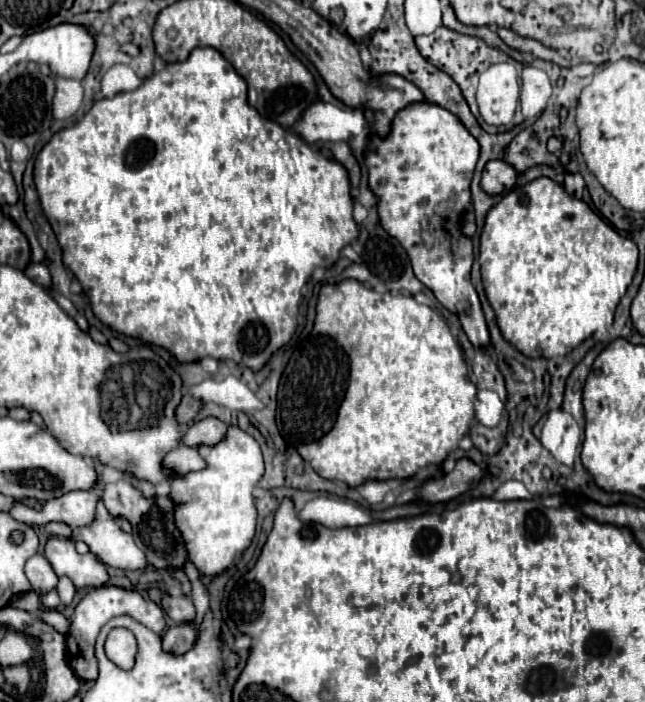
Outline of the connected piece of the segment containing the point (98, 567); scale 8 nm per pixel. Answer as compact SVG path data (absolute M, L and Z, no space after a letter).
M47 539L45 559L51 563L57 577L69 577L77 589L101 587L109 579L101 559L93 553L77 553L73 539Z

